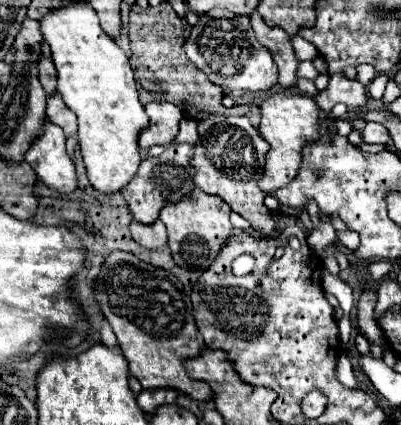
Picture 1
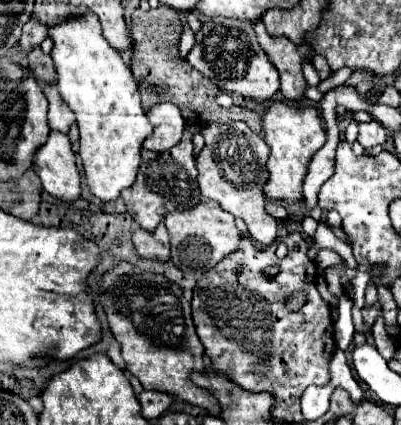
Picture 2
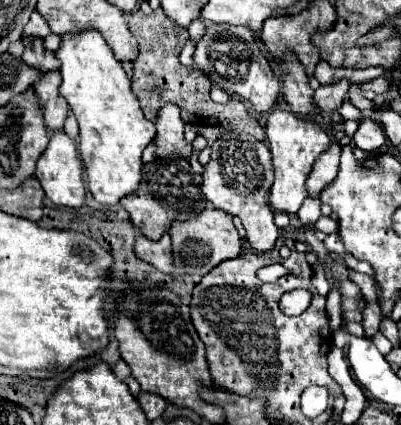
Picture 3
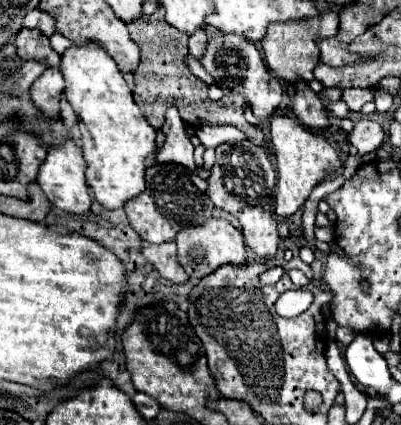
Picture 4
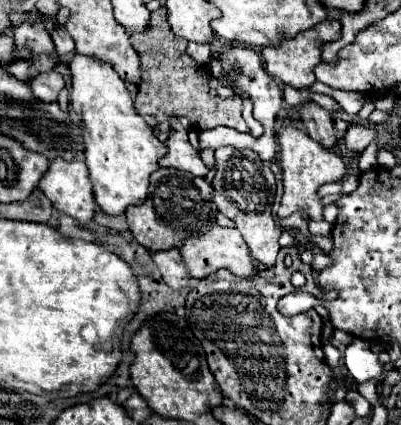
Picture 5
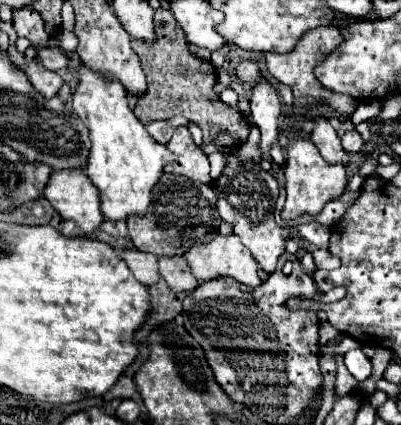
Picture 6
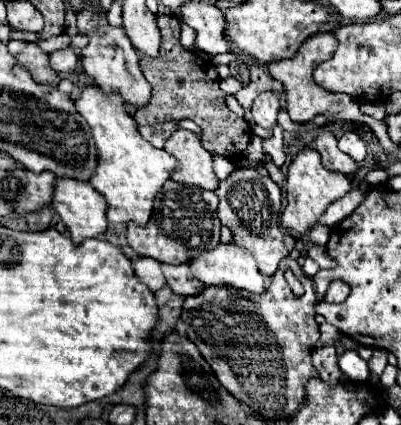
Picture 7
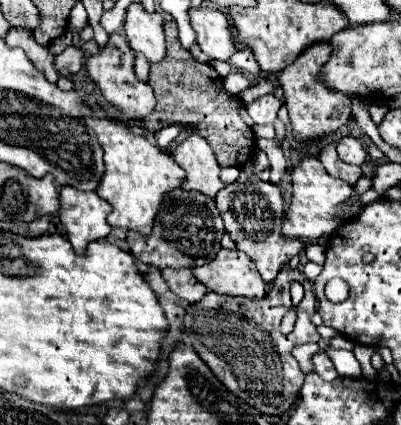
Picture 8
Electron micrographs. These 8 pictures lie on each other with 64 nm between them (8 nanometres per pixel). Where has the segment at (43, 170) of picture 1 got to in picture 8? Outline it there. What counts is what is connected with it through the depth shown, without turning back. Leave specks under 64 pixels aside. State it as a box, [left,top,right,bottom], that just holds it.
[60,188,112,254]

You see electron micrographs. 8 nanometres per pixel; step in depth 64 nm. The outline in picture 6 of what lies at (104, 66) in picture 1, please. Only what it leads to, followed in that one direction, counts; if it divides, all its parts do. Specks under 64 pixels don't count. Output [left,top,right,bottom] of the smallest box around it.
[72,66,174,222]

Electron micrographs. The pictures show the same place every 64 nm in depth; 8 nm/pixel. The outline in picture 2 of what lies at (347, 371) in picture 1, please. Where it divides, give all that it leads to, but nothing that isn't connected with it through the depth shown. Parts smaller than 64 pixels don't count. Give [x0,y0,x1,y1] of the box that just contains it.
[330,350,364,404]

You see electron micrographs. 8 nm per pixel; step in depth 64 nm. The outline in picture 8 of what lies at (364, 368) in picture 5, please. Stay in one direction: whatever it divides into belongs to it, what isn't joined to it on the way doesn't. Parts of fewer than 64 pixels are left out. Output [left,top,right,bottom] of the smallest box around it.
[324,346,362,378]

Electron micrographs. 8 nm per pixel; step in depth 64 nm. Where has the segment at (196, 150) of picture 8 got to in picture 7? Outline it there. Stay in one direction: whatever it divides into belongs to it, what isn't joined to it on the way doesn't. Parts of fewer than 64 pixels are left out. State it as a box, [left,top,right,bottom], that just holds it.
[164,130,218,190]

